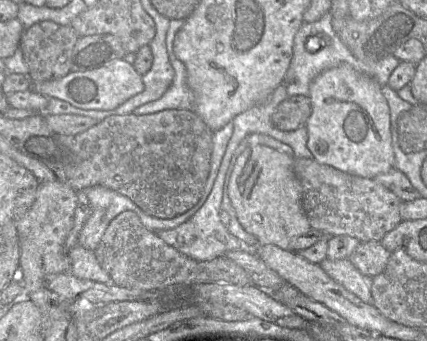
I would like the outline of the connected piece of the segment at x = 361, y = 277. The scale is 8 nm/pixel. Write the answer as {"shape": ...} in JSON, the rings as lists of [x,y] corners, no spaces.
{"shape":[[[325,258],[319,265],[337,283],[355,294],[363,302],[372,304],[373,277],[362,274],[348,258],[340,260]]]}

